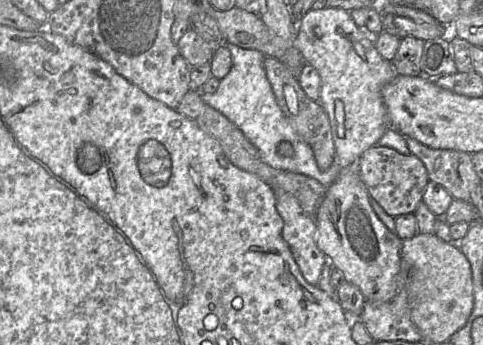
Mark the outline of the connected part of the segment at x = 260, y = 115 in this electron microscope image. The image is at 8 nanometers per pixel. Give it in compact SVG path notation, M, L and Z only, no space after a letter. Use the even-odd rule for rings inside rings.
M224 42L224 45L231 53L231 70L220 80L215 93L204 93L200 90L203 101L236 125L258 149L262 160L269 166L311 177L328 188L338 178L342 165L336 159L335 153L335 161L328 169L319 168L311 146L295 132L276 102L264 68L266 56L258 50L242 48L229 42ZM282 141L292 144L294 153L291 157L277 154L278 144Z

